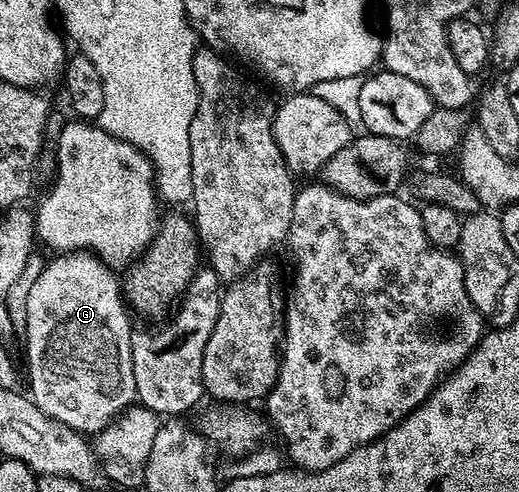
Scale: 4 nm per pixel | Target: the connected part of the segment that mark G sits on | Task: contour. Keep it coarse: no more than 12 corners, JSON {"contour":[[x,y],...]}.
{"contour":[[62,252],[26,294],[28,394],[94,436],[135,405],[115,271]]}

